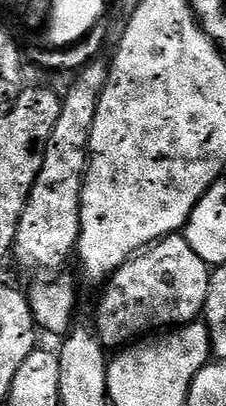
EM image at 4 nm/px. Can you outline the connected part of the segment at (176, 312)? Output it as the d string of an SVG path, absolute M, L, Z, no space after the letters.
M182 235L165 237L163 241L143 250L131 261L127 261L117 273L113 273L103 286L104 294L96 305L96 325L94 324L94 332L99 337L100 344L116 351L157 331L171 331L181 325L193 324L204 312L209 276L210 266Z

